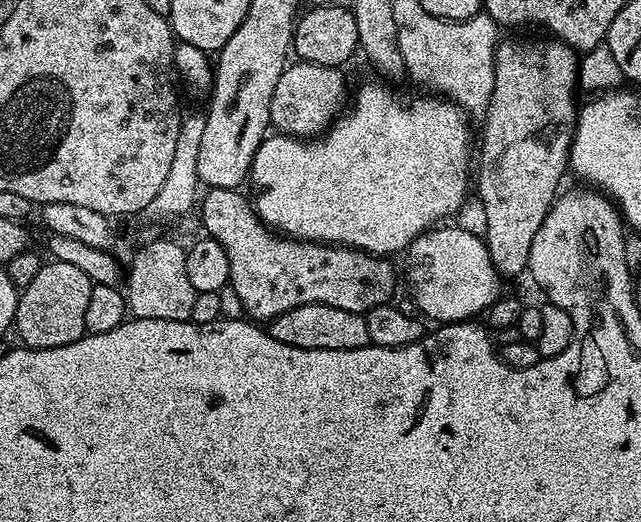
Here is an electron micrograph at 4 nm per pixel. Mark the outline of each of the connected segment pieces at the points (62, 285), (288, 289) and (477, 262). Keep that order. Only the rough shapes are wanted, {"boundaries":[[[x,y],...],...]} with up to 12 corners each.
{"boundaries":[[[43,263],[19,293],[19,343],[53,349],[86,334],[92,280]],[[235,188],[198,204],[245,317],[294,306],[367,314],[392,260],[293,240]],[[456,224],[406,249],[433,323],[479,317],[501,295],[487,243]]]}

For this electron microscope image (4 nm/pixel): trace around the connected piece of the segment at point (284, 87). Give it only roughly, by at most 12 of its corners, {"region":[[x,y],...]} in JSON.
{"region":[[289,63],[274,88],[271,127],[321,135],[345,107],[341,69]]}

